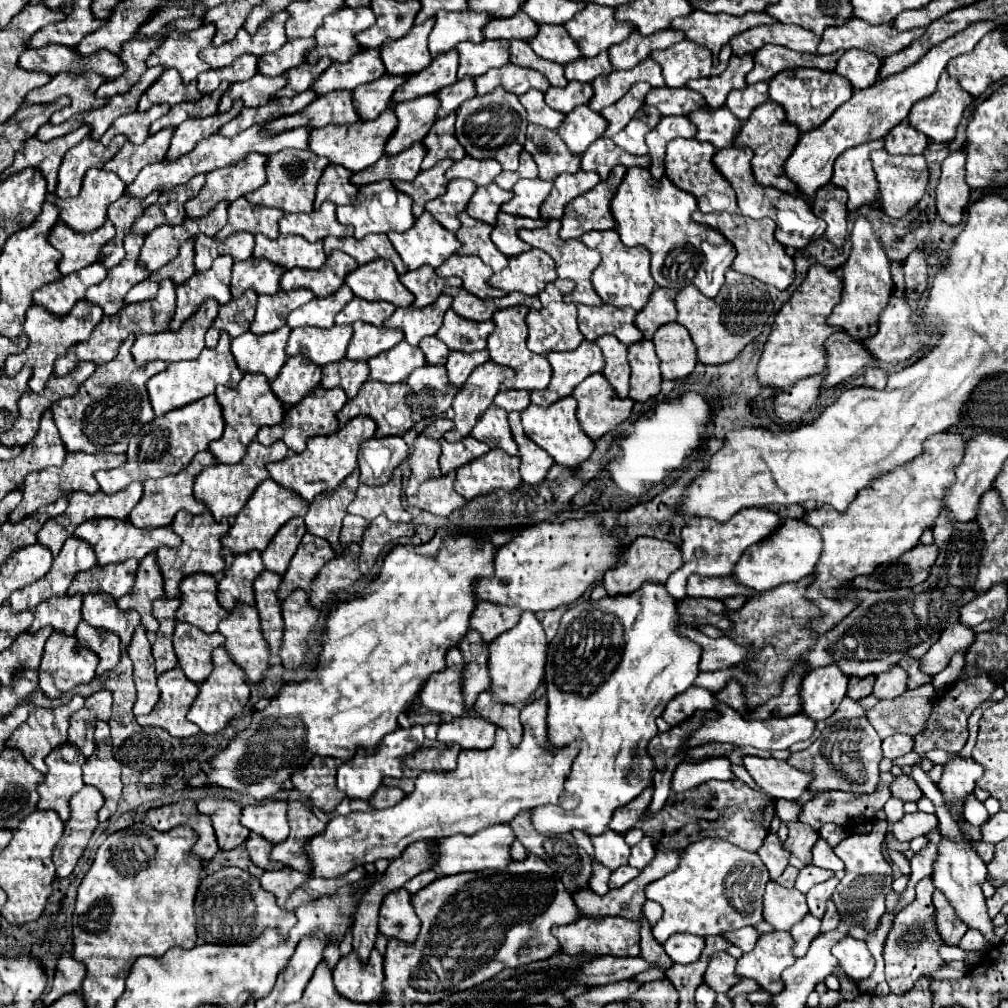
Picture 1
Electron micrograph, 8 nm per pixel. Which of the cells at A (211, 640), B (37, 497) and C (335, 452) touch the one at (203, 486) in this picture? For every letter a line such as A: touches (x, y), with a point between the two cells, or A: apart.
A: apart
B: apart
C: touches (273, 462)

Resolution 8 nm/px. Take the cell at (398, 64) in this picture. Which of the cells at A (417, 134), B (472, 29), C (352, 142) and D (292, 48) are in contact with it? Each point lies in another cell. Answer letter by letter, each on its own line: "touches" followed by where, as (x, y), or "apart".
A: apart
B: touches (428, 37)
C: apart
D: apart

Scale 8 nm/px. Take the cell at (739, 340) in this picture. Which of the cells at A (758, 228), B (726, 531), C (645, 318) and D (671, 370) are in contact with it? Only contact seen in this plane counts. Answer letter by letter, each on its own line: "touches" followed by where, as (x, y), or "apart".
A: touches (765, 283)
B: apart
C: touches (675, 307)
D: touches (690, 338)

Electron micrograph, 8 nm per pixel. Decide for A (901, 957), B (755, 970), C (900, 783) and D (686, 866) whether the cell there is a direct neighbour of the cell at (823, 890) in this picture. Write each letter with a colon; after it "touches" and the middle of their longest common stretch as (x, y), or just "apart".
A: apart
B: apart
C: apart
D: apart

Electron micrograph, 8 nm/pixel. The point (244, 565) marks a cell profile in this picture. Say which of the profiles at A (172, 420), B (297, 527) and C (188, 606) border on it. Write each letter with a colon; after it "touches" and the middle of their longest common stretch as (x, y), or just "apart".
A: apart
B: touches (262, 561)
C: touches (218, 601)

